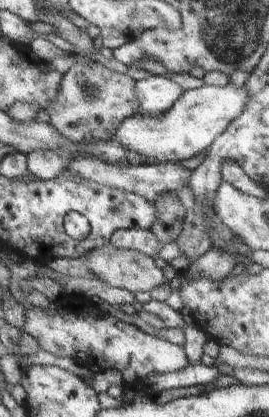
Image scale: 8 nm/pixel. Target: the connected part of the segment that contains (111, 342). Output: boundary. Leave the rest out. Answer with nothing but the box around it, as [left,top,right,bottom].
[21,299,188,393]

